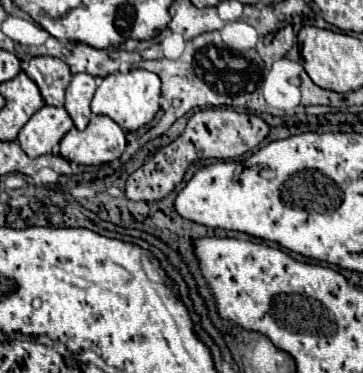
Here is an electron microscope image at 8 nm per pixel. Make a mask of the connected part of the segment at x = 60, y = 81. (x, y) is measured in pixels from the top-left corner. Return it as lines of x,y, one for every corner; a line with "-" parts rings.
33,57
25,69
27,77
33,79
47,105
63,107
65,87
71,81
69,67
59,57

